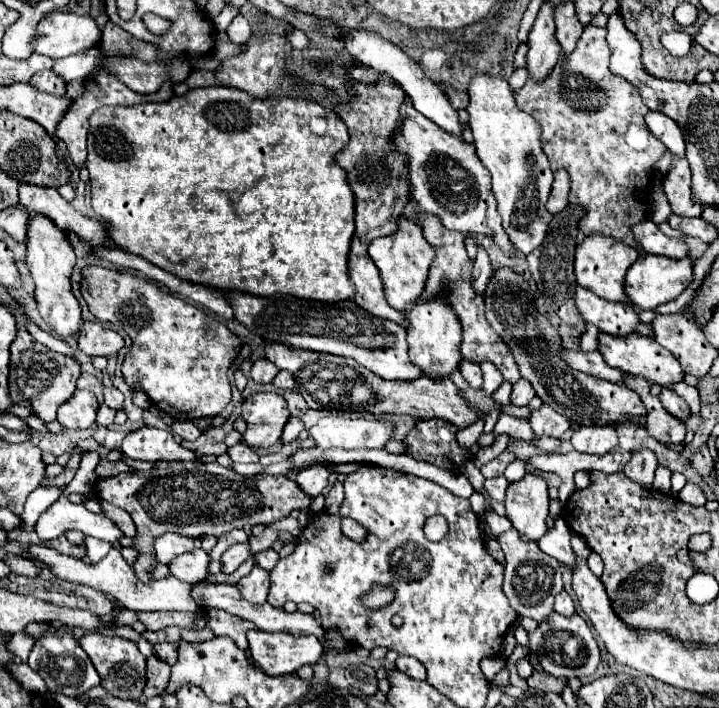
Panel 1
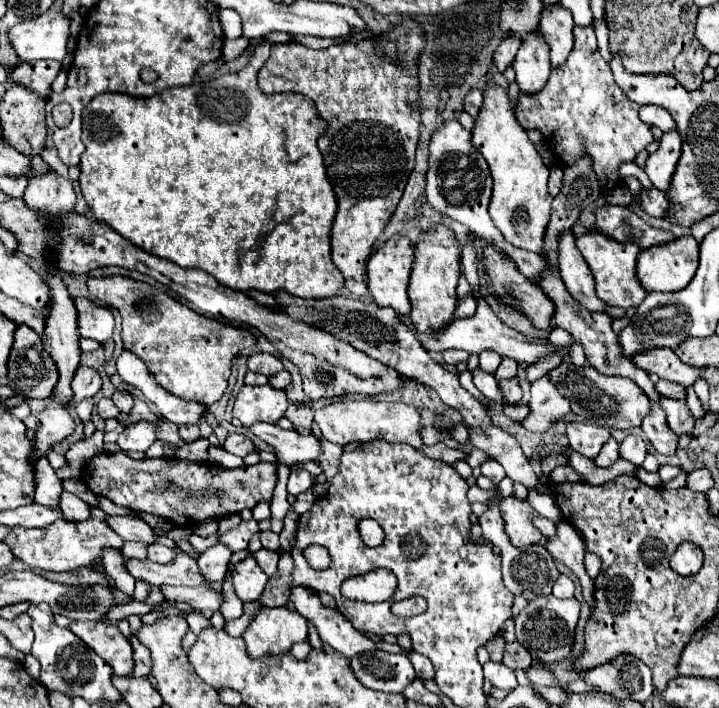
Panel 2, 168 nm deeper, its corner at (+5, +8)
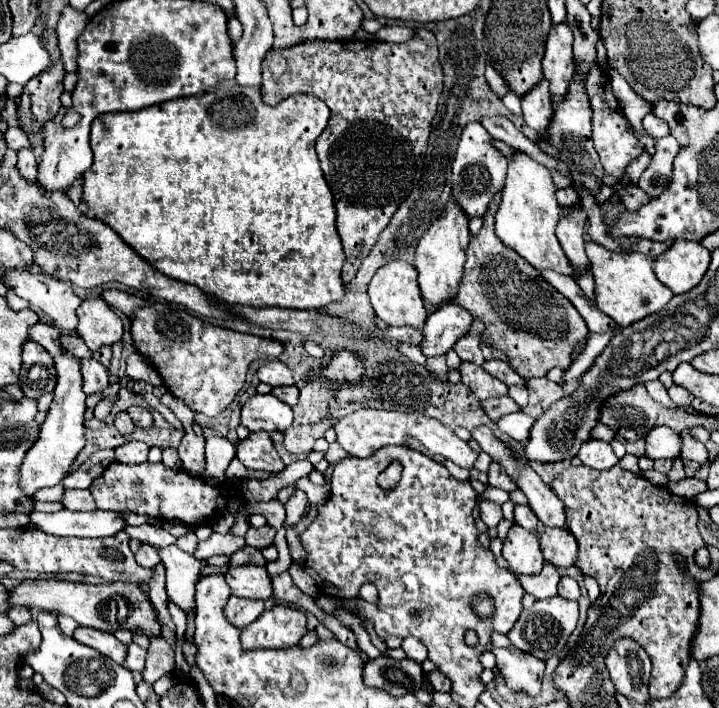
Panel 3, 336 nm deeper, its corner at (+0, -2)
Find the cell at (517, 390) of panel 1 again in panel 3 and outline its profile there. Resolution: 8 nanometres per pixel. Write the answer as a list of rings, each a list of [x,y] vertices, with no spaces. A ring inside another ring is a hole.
[[[502,396],[502,398],[490,398],[490,400],[484,400],[480,402],[482,410],[486,412],[486,416],[496,422],[500,416],[506,416],[506,414],[512,414],[512,412],[518,412],[518,404],[514,404],[514,400],[510,400],[510,396]]]

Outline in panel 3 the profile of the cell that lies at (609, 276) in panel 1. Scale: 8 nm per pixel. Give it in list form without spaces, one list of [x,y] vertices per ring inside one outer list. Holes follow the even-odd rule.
[[[596,242],[586,244],[586,254],[592,262],[594,274],[594,298],[596,306],[608,314],[616,324],[630,326],[648,314],[662,310],[670,298],[674,296],[670,288],[666,288],[652,270],[652,260],[640,252],[612,252]]]

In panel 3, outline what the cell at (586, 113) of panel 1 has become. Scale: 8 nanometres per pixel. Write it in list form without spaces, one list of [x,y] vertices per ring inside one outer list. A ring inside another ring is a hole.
[[[594,66],[594,72],[588,72],[588,96],[590,96],[590,104],[592,104],[592,140],[596,146],[596,152],[600,156],[600,162],[606,170],[608,176],[624,176],[626,166],[638,158],[644,152],[644,146],[640,144],[640,140],[628,130],[626,126],[626,118],[618,106],[616,96],[612,94],[610,88],[610,80],[608,76],[602,74],[602,70],[598,66]]]

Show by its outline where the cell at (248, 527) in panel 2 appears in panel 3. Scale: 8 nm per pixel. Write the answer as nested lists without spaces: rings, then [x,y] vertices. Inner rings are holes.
[[[212,534],[208,540],[198,542],[196,546],[196,558],[210,558],[218,554],[228,554],[232,556],[238,548],[244,546],[244,538],[234,536],[234,534]]]

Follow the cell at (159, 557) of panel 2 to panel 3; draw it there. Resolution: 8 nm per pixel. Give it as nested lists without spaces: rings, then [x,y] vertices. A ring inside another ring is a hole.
[[[142,544],[142,546],[138,548],[138,552],[136,552],[136,562],[138,562],[140,566],[152,568],[154,564],[158,564],[158,560],[160,560],[160,556],[158,556],[158,552],[156,552],[150,544]]]

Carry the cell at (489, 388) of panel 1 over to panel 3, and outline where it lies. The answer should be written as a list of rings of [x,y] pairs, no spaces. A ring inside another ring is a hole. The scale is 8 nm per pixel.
[[[490,360],[490,362],[484,362],[482,368],[484,368],[490,376],[502,380],[502,382],[508,384],[508,386],[524,386],[522,376],[518,376],[518,374],[510,368],[508,362],[502,362],[502,360]]]

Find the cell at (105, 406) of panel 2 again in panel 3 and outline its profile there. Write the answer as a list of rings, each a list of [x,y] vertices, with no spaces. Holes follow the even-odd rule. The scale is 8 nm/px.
[[[118,412],[116,420],[114,420],[116,428],[120,434],[132,434],[136,430],[136,424],[132,422],[132,418],[128,416],[128,412]]]

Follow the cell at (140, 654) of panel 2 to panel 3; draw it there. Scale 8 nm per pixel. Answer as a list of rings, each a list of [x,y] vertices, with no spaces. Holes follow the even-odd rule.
[[[132,642],[132,644],[128,646],[126,666],[128,666],[132,672],[142,672],[142,668],[144,668],[144,658],[146,658],[146,650]]]

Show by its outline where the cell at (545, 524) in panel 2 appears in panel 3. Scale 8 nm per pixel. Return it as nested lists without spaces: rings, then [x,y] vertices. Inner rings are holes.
[[[516,506],[516,508],[514,508],[514,522],[520,524],[522,528],[526,528],[526,530],[536,530],[536,528],[542,526],[542,524],[536,520],[534,512],[530,510],[530,506]]]

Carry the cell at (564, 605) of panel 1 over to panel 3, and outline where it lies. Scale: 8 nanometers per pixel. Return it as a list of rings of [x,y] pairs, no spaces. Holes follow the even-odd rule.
[[[562,576],[560,584],[558,584],[558,596],[566,598],[566,600],[578,600],[580,598],[580,586],[574,578],[570,576]]]

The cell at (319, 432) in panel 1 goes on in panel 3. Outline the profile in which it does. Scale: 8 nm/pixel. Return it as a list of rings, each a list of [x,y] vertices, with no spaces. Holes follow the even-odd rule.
[[[356,410],[356,412],[348,414],[346,418],[338,420],[334,430],[336,430],[338,442],[342,444],[342,448],[348,454],[358,456],[358,458],[372,456],[376,450],[380,450],[384,446],[406,444],[408,438],[416,438],[432,454],[448,458],[462,468],[474,468],[474,464],[478,460],[478,454],[468,446],[468,442],[460,440],[450,428],[446,428],[438,420],[428,418],[424,414],[404,414],[404,412],[388,412],[388,410]]]

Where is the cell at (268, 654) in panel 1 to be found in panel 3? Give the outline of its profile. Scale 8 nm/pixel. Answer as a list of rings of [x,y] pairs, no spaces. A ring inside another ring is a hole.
[[[274,604],[272,608],[264,610],[258,620],[242,628],[242,646],[246,650],[286,648],[298,644],[306,630],[304,612],[284,604]]]

